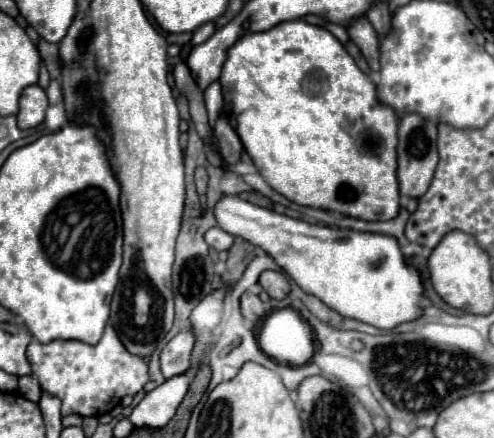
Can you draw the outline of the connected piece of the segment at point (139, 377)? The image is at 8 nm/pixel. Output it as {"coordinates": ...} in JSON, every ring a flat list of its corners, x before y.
{"coordinates":[[110,325,96,345,64,339,50,343,32,341,28,345,28,361,32,365,32,375,36,375,40,381,42,391,62,401,62,417,92,417,108,413,124,395,136,395,148,381,148,363,128,355]]}

